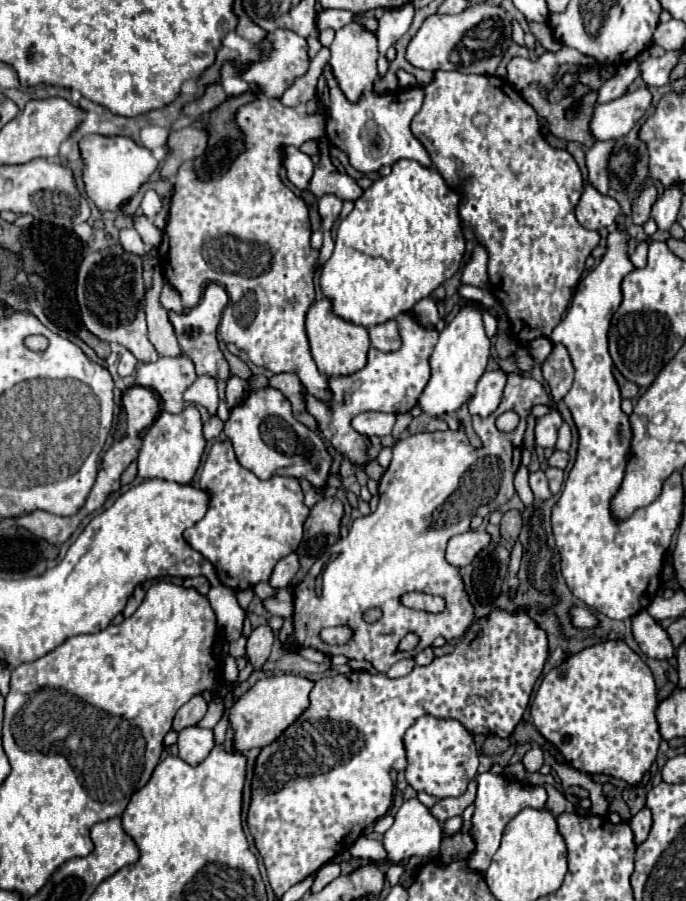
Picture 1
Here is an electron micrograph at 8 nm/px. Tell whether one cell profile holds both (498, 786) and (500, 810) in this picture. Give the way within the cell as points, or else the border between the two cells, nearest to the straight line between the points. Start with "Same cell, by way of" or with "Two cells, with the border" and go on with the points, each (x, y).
Same cell, by way of (501, 798)

